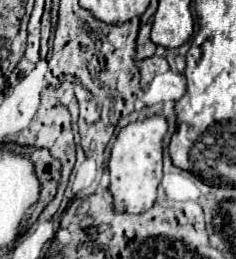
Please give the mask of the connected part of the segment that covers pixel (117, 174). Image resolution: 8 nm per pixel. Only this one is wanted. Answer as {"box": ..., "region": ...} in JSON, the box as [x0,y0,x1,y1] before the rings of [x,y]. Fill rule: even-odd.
{"box":[109,116,167,212],"region":[[[151,116],[145,120],[137,120],[127,124],[119,134],[111,148],[109,156],[109,174],[111,174],[111,194],[115,212],[147,212],[155,198],[157,186],[161,182],[163,168],[163,138],[167,134],[167,120],[163,116]]]}

